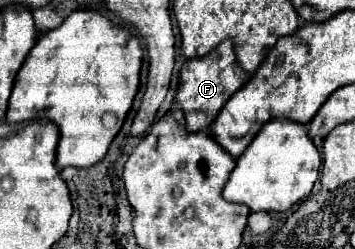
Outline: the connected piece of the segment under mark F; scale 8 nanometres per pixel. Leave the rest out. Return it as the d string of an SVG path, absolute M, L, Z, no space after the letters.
M231 40L221 42L215 50L211 50L207 56L201 58L191 58L183 64L179 72L179 86L175 94L175 102L185 114L187 120L187 130L199 132L209 128L209 124L215 120L219 110L225 106L225 102L249 80L251 76L239 68L235 54L233 54L233 44Z

